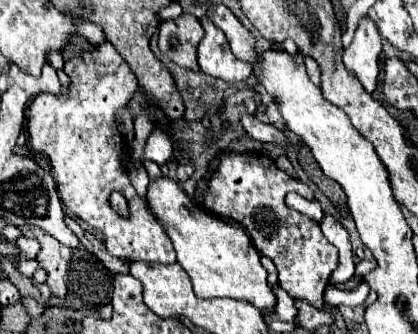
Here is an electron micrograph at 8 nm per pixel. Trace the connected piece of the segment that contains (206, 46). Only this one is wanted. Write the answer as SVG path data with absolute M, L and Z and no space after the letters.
M202 16L200 22L206 30L206 36L198 44L200 70L224 82L232 82L232 84L246 82L252 74L252 66L248 62L234 58L222 30L214 28L214 24L206 16Z

